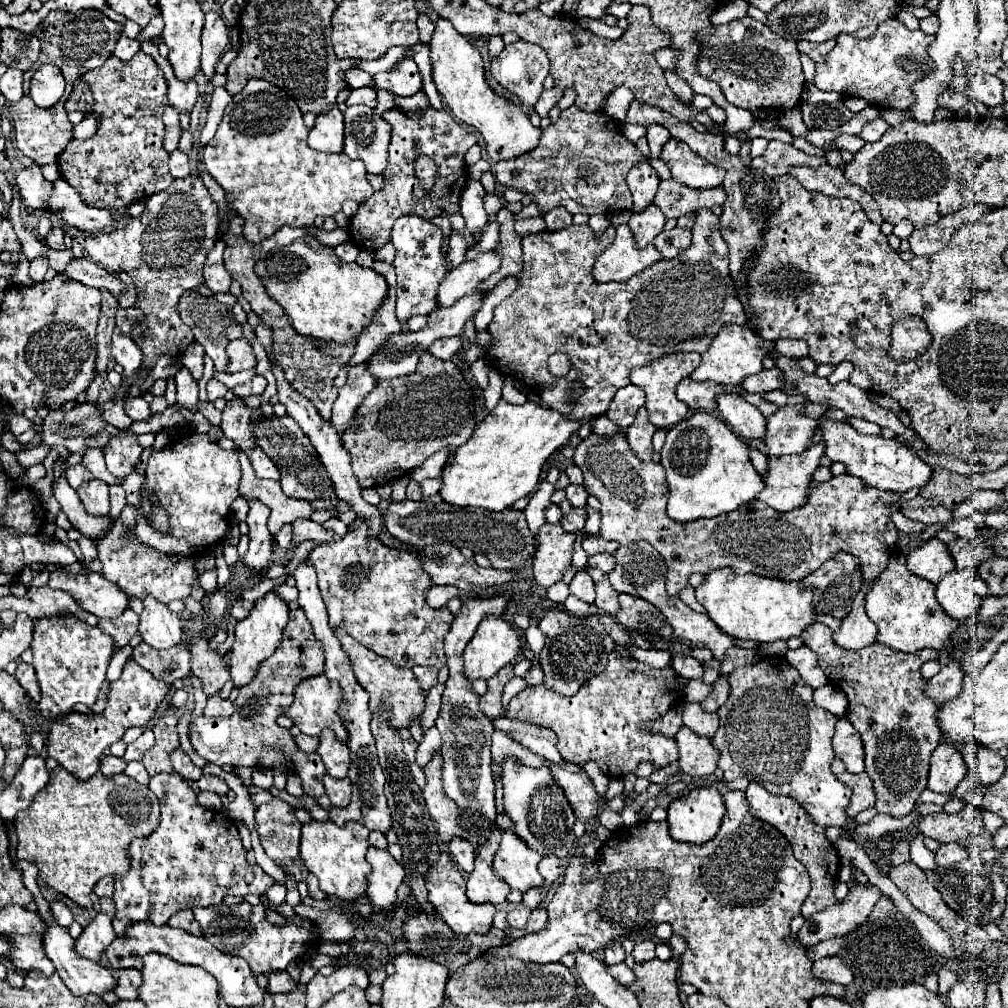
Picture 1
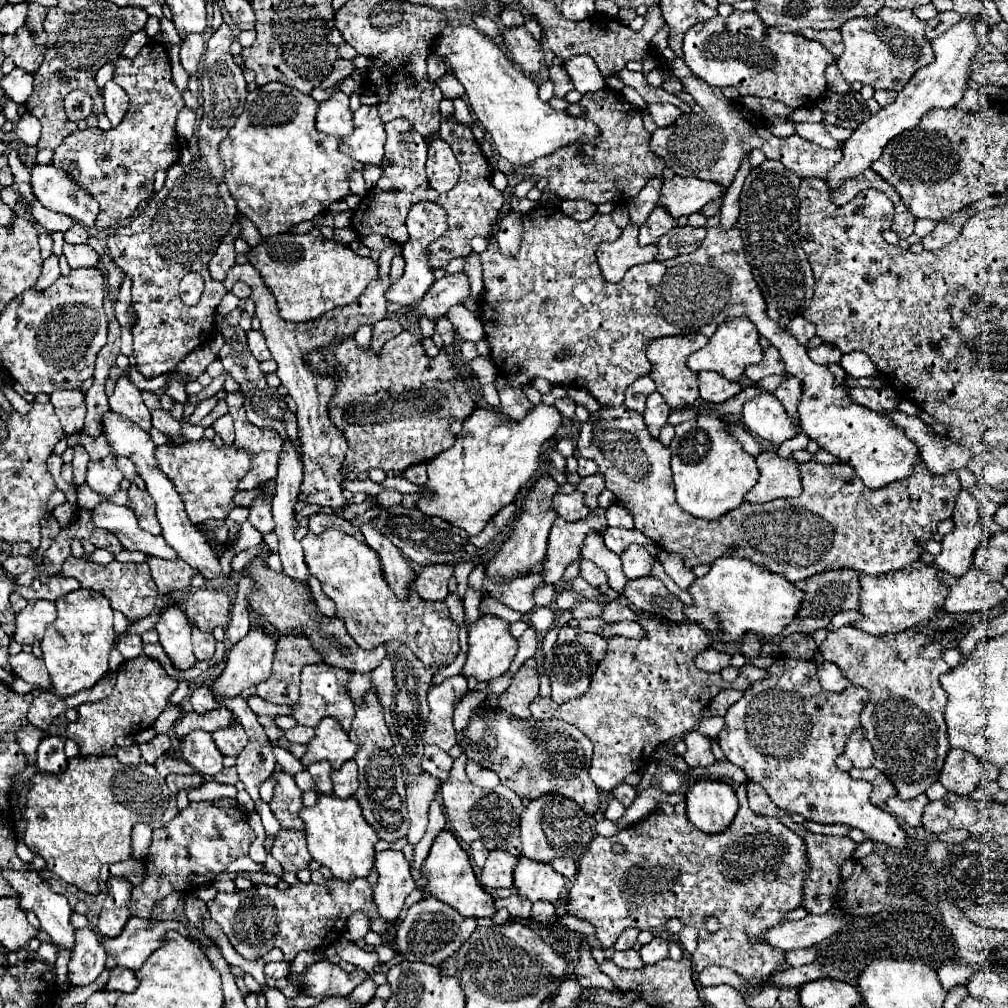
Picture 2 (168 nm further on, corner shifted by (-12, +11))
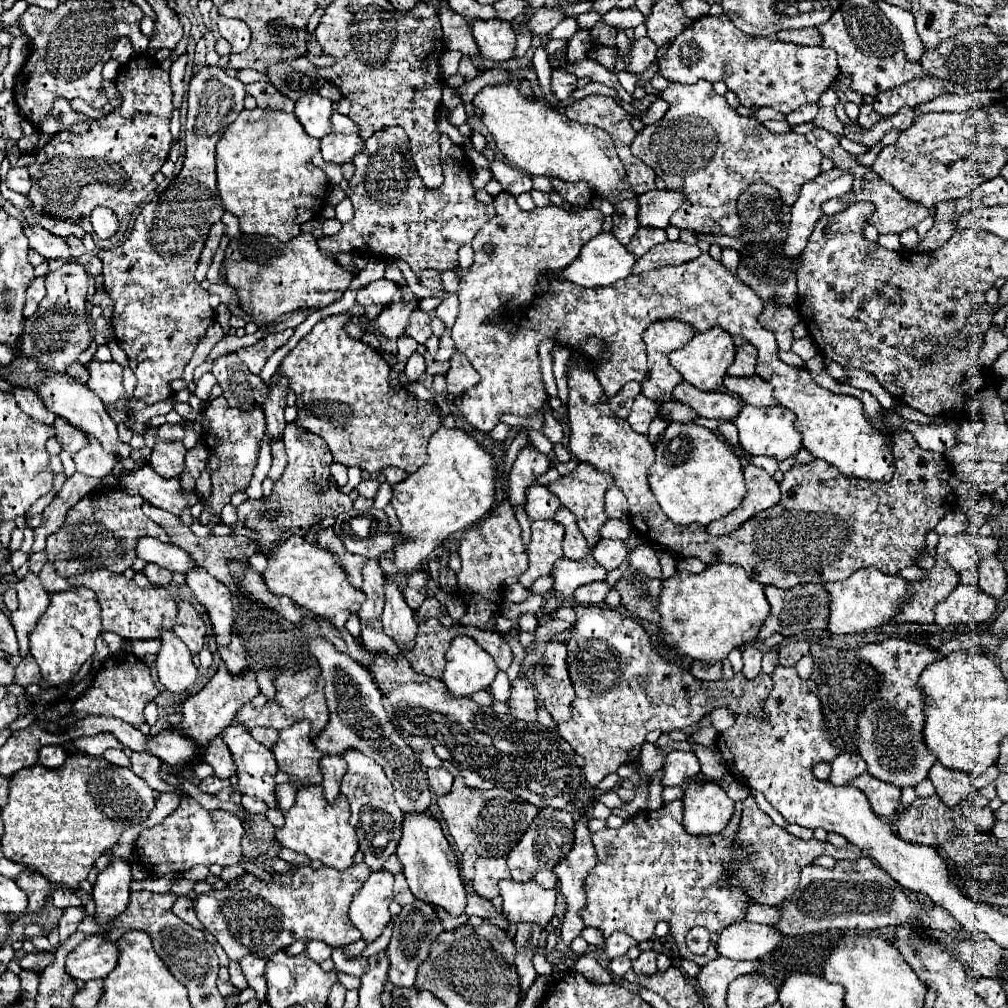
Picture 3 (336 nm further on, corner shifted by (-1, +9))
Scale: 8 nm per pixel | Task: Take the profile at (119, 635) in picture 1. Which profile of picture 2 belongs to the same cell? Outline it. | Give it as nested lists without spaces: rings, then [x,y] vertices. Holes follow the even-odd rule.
[[[122,633],[122,635],[118,635],[116,649],[120,651],[120,655],[124,659],[134,659],[142,653],[142,639],[140,639],[140,635],[134,635],[134,633]]]

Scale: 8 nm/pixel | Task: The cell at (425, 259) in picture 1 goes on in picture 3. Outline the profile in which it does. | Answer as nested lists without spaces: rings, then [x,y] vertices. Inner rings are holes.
[[[379,279],[379,281],[371,281],[369,285],[361,287],[359,293],[357,293],[357,303],[367,307],[367,305],[373,305],[373,303],[383,303],[383,305],[389,305],[393,301],[393,295],[399,287],[393,283],[393,281],[387,281],[387,279]]]

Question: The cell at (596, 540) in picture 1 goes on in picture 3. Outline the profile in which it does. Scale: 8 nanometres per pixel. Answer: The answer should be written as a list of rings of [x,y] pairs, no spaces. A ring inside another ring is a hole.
[[[601,539],[597,543],[597,547],[593,549],[593,557],[607,571],[617,569],[625,561],[625,555],[627,555],[625,543],[623,541],[613,541],[613,539]]]

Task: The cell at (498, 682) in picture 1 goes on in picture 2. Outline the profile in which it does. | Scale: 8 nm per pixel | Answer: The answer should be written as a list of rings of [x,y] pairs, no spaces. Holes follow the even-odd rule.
[[[522,665],[514,675],[510,687],[498,697],[498,705],[518,719],[528,719],[530,717],[528,705],[536,697],[536,693],[538,693],[538,671]]]

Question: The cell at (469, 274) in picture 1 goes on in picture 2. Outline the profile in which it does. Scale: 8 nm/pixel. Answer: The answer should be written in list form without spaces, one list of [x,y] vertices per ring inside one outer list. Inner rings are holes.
[[[454,273],[454,275],[444,275],[438,279],[432,289],[424,295],[420,303],[410,307],[410,321],[418,321],[422,315],[428,319],[438,319],[446,315],[446,311],[454,305],[460,305],[470,297],[470,279],[466,273]]]

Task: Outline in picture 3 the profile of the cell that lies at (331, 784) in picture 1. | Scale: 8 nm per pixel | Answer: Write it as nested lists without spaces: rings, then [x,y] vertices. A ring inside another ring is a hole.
[[[323,755],[321,757],[321,773],[323,773],[323,789],[329,803],[333,803],[339,795],[341,779],[345,775],[345,761],[341,755]]]

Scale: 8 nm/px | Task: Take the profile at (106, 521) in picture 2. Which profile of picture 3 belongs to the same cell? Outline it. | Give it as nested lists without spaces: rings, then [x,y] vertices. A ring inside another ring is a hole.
[[[143,537],[137,541],[137,557],[149,561],[149,563],[155,563],[163,569],[169,569],[169,571],[177,571],[177,573],[187,573],[189,569],[195,567],[193,559],[189,559],[189,555],[175,547],[175,545],[165,545],[161,543],[159,539],[153,539],[153,537]]]

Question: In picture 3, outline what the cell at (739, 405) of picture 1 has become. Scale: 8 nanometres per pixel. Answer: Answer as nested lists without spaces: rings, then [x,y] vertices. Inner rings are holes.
[[[745,405],[739,417],[735,419],[735,425],[739,429],[739,439],[743,449],[751,455],[767,455],[767,457],[775,457],[777,461],[785,461],[789,457],[795,457],[803,447],[801,433],[795,429],[795,415],[781,405],[761,407],[761,409]]]

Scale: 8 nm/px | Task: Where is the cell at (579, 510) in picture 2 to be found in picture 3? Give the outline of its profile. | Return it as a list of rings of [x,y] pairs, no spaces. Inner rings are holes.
[[[533,483],[533,487],[525,491],[525,511],[531,519],[553,519],[559,507],[559,499],[539,483]]]

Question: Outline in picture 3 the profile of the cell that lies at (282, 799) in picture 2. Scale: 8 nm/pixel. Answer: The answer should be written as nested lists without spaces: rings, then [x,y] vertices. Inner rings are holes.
[[[233,719],[233,723],[221,733],[221,739],[229,745],[229,751],[233,755],[233,761],[237,765],[237,777],[239,777],[239,785],[237,789],[245,795],[263,799],[269,807],[275,807],[275,773],[277,773],[277,763],[273,759],[273,753],[263,747],[261,743],[257,743],[249,731],[245,731],[241,727],[241,723],[237,723],[237,719]]]

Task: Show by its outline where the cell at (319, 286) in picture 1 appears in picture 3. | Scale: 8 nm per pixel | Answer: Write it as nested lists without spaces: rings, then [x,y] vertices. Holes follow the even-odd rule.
[[[301,233],[287,243],[263,235],[241,235],[239,239],[231,239],[225,249],[223,271],[225,283],[237,291],[239,307],[243,305],[249,315],[263,323],[275,323],[281,315],[297,309],[327,307],[343,297],[343,291],[353,279],[349,271],[319,251],[311,233]],[[241,289],[251,293],[243,303]]]

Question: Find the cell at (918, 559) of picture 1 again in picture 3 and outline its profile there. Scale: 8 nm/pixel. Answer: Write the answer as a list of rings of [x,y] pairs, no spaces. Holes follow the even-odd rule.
[[[943,535],[937,545],[937,555],[941,555],[955,571],[963,573],[967,569],[975,569],[981,559],[999,553],[999,545],[995,537],[983,535]]]

